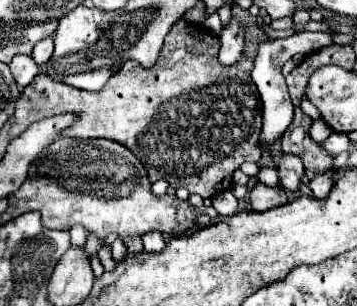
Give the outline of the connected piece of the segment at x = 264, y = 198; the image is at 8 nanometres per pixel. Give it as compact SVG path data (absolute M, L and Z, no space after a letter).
M256 184L250 192L250 204L252 204L252 210L258 210L258 212L264 212L264 210L270 210L270 208L276 208L276 206L282 206L288 202L288 194L282 186L264 186L264 184Z

